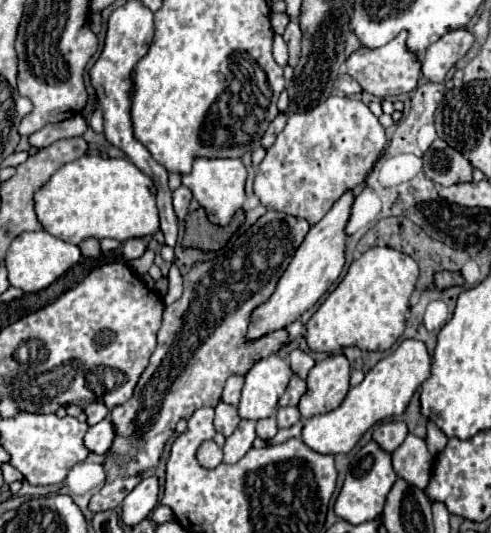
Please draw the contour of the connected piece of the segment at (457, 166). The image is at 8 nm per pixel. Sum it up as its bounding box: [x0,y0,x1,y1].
[424,139,472,187]

